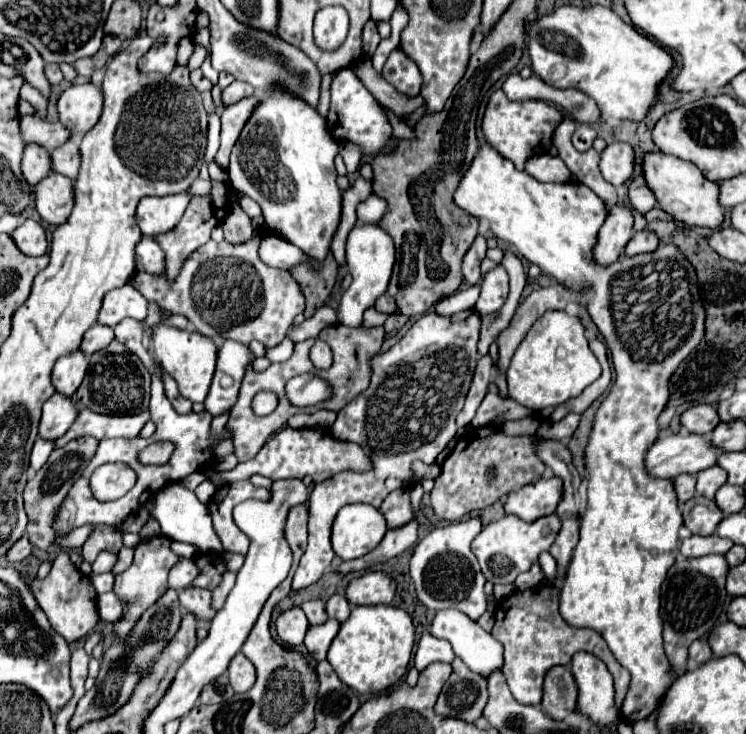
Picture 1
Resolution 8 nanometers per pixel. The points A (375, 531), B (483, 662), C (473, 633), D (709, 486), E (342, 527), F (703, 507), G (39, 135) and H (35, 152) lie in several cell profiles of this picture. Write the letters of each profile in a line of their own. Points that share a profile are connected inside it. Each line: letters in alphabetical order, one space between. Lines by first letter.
A E
B C
D
F
G
H

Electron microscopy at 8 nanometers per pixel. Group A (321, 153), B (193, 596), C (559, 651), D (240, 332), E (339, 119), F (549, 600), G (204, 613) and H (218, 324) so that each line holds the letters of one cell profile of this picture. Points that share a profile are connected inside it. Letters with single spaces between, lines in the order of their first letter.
A
B G
C F
D H
E

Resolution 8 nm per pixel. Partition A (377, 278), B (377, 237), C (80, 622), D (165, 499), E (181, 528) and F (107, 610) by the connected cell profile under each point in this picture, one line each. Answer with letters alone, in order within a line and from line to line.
A B
C
D E
F

